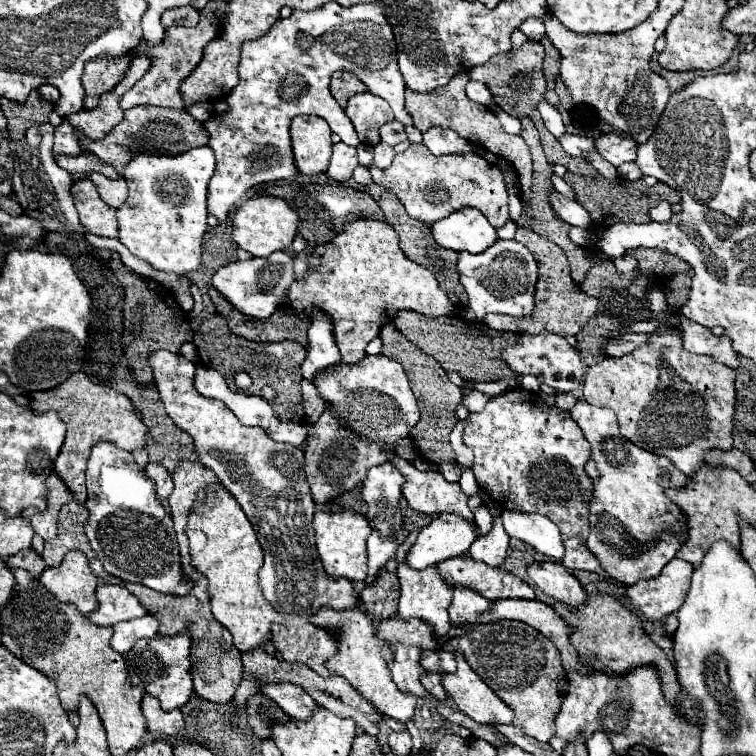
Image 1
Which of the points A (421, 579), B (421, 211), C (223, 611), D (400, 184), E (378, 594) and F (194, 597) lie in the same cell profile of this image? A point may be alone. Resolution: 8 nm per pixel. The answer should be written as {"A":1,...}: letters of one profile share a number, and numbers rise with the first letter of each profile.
{"A":1,"B":2,"C":3,"D":2,"E":4,"F":5}

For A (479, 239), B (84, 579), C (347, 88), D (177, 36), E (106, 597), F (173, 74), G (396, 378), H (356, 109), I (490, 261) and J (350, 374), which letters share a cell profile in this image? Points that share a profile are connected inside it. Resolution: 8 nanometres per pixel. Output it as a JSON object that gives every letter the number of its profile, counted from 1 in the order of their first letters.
{"A":1,"B":2,"C":3,"D":4,"E":5,"F":4,"G":6,"H":7,"I":8,"J":6}

